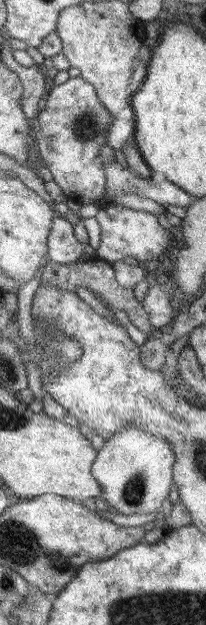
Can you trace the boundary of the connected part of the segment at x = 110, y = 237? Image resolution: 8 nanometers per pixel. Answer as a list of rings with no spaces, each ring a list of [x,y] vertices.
[[[104,205],[94,218],[101,231],[101,241],[95,256],[109,264],[131,257],[140,265],[150,268],[162,260],[161,250],[172,239],[171,234],[167,234],[164,228],[159,226],[156,216],[145,211],[137,211],[121,205]]]

